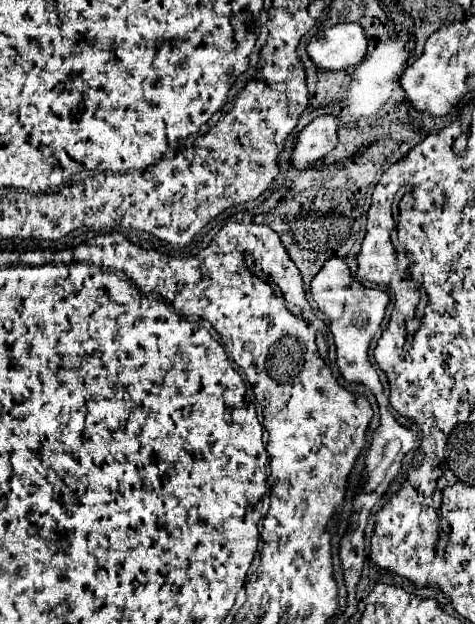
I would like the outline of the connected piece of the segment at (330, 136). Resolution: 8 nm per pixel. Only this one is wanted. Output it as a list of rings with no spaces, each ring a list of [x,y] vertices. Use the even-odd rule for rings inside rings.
[[[320,115],[310,125],[306,125],[296,141],[292,153],[292,165],[298,171],[312,167],[318,159],[330,153],[338,143],[338,117]]]

